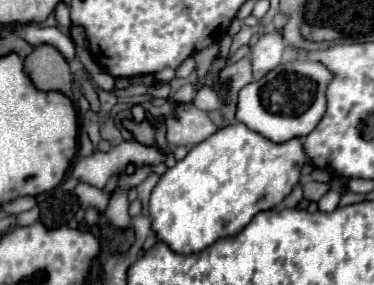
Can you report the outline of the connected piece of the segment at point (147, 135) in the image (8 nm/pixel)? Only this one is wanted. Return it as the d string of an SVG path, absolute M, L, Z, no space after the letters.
M128 119L128 121L124 121L124 127L140 141L140 143L146 143L146 145L152 145L156 139L154 139L154 129L152 129L152 125L148 123L148 121L144 121L144 123L136 123L136 121L132 121L132 119Z

